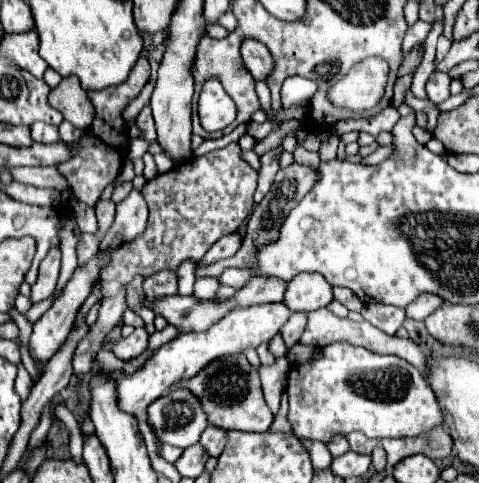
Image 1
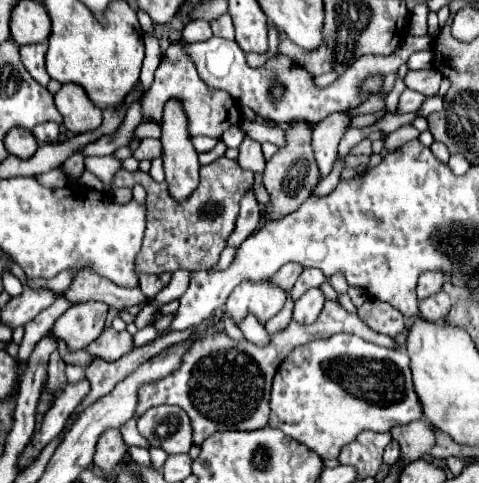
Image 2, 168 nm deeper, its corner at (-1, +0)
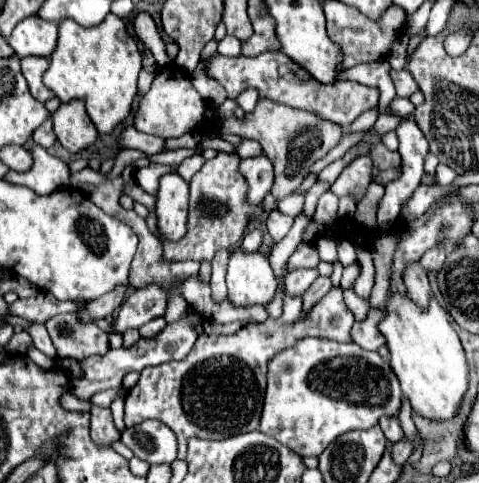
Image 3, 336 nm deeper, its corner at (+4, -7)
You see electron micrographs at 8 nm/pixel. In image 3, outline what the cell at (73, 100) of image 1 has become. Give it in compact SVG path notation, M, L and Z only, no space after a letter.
M71 101L61 105L53 113L53 129L57 135L57 141L71 153L79 153L95 143L97 131L91 119L87 117L87 111L83 103Z

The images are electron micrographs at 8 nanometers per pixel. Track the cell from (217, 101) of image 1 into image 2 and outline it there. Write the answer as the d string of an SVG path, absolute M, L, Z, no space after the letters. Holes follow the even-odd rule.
M408 36L406 42L400 44L400 48L392 54L392 56L362 56L360 60L356 60L334 84L330 84L328 88L316 88L312 82L312 76L294 66L288 58L278 56L278 58L270 58L262 68L250 68L246 64L246 56L240 50L240 46L236 42L230 40L222 40L222 38L210 38L206 42L196 42L196 44L186 44L186 52L190 54L190 58L196 64L196 70L202 78L202 82L210 88L210 90L226 90L232 98L236 98L242 106L250 106L258 116L264 119L272 120L276 124L282 122L320 122L326 116L334 114L334 112L342 112L346 108L356 108L364 98L360 98L360 86L364 82L364 78L368 74L388 74L398 70L406 58L410 54L414 54L416 50L430 50L432 48L432 38L430 36ZM280 80L286 86L286 92L280 100L274 100L270 94L270 86Z

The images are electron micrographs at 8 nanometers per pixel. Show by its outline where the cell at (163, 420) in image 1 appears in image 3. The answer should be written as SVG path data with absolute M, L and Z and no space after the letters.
M143 421L121 431L121 441L135 453L135 457L149 465L173 463L177 457L177 439L173 431L159 421Z

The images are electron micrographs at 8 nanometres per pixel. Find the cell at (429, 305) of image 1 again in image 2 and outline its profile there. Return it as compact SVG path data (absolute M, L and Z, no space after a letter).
M440 272L422 274L420 282L418 282L418 300L428 298L436 292L442 292L442 286L444 286L444 276Z

